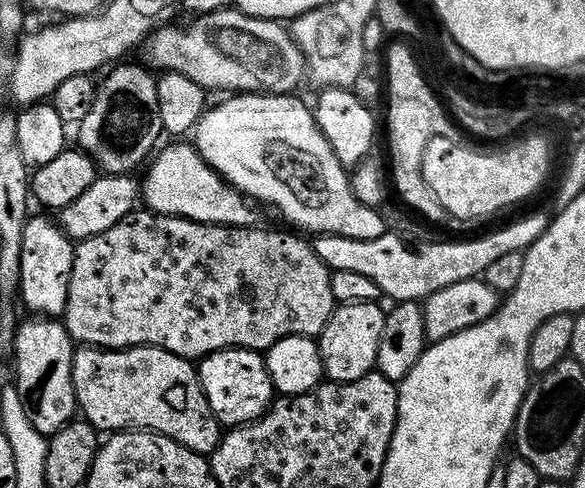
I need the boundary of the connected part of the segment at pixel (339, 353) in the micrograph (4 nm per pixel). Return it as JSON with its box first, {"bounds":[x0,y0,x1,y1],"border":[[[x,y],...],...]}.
{"bounds":[318,301,385,381],"border":[[[346,301],[333,308],[328,322],[320,328],[318,344],[324,377],[330,381],[353,381],[376,369],[385,306],[376,301]]]}

